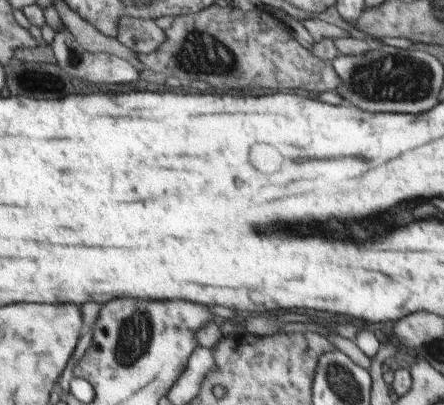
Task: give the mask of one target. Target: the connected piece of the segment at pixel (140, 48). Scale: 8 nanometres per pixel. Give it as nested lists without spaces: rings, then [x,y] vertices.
[[[126,16],[118,21],[118,35],[115,39],[139,56],[154,53],[166,41],[166,35],[154,20]]]

